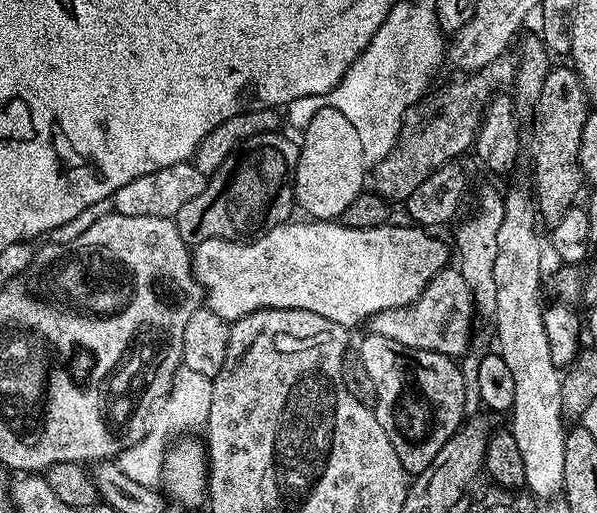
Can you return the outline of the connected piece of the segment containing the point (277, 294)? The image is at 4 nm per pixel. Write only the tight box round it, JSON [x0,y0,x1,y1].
[192,219,450,330]

